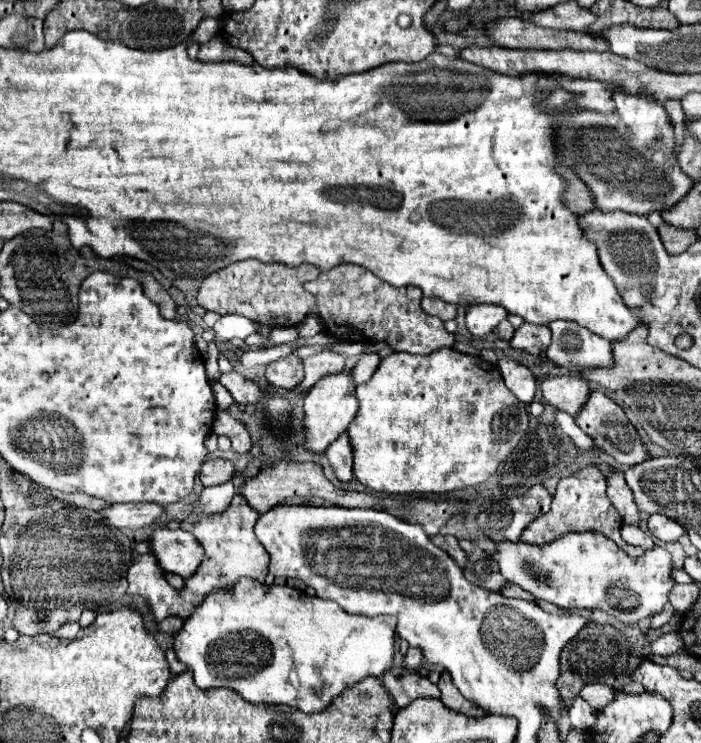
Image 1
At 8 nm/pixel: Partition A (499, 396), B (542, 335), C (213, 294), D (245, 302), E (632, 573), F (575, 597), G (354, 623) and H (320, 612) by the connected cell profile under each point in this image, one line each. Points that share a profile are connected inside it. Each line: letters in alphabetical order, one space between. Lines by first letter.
A
B
C D
E F
G H

